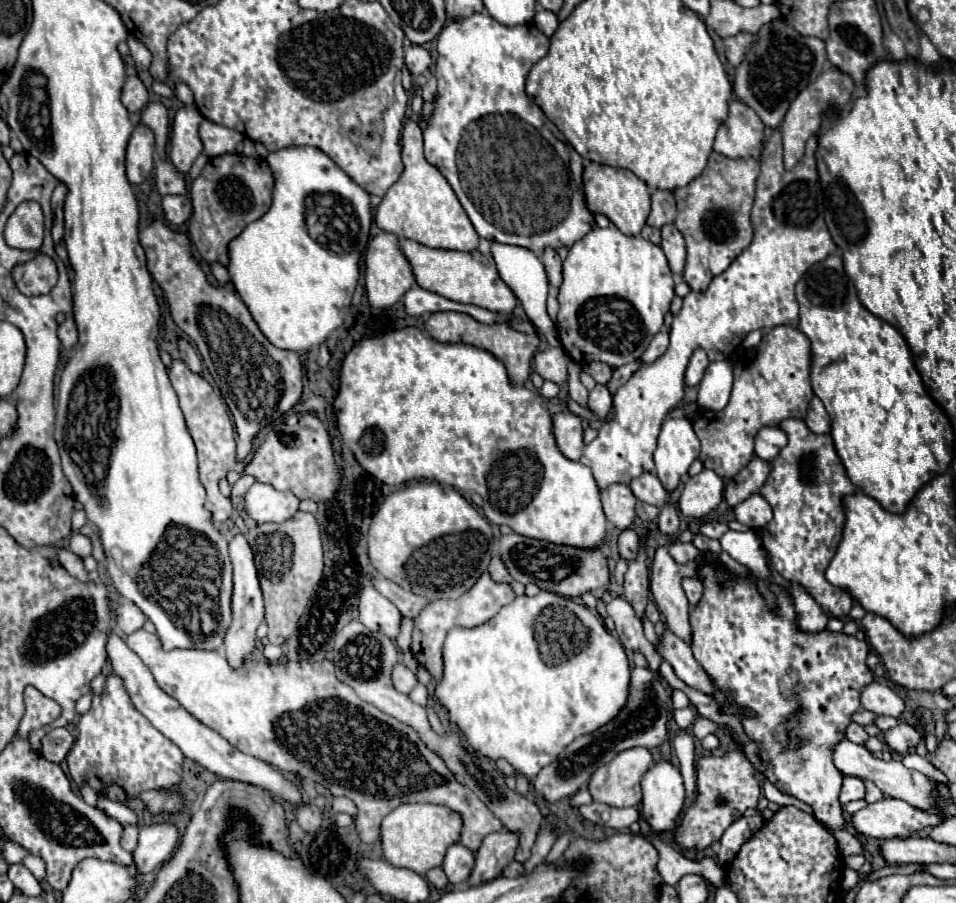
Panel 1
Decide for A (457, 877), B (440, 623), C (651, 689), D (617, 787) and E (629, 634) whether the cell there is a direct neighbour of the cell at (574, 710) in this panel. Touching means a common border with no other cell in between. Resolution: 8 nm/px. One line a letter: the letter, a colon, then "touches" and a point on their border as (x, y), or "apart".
A: apart
B: touches (467, 627)
C: touches (594, 730)
D: apart
E: touches (621, 643)

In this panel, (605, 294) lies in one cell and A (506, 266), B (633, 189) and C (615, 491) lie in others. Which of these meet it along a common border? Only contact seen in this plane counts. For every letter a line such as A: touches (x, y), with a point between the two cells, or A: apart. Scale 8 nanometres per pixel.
A: touches (557, 333)
B: touches (623, 232)
C: apart

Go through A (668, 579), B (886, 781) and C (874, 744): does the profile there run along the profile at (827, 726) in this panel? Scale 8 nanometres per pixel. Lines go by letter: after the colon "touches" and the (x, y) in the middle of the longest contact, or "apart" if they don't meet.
A: touches (691, 626)
B: touches (833, 759)
C: apart

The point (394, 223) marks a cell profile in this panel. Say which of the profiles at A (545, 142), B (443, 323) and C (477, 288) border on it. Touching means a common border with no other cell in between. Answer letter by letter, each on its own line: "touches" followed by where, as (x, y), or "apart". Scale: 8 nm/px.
A: touches (449, 185)
B: apart
C: touches (437, 248)

